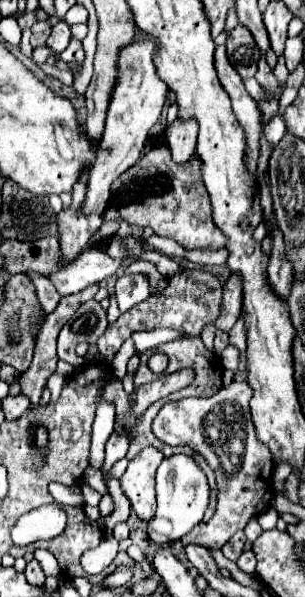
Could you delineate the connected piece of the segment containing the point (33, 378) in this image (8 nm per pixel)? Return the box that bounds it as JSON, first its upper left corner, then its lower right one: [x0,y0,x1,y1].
[19,285,95,407]

